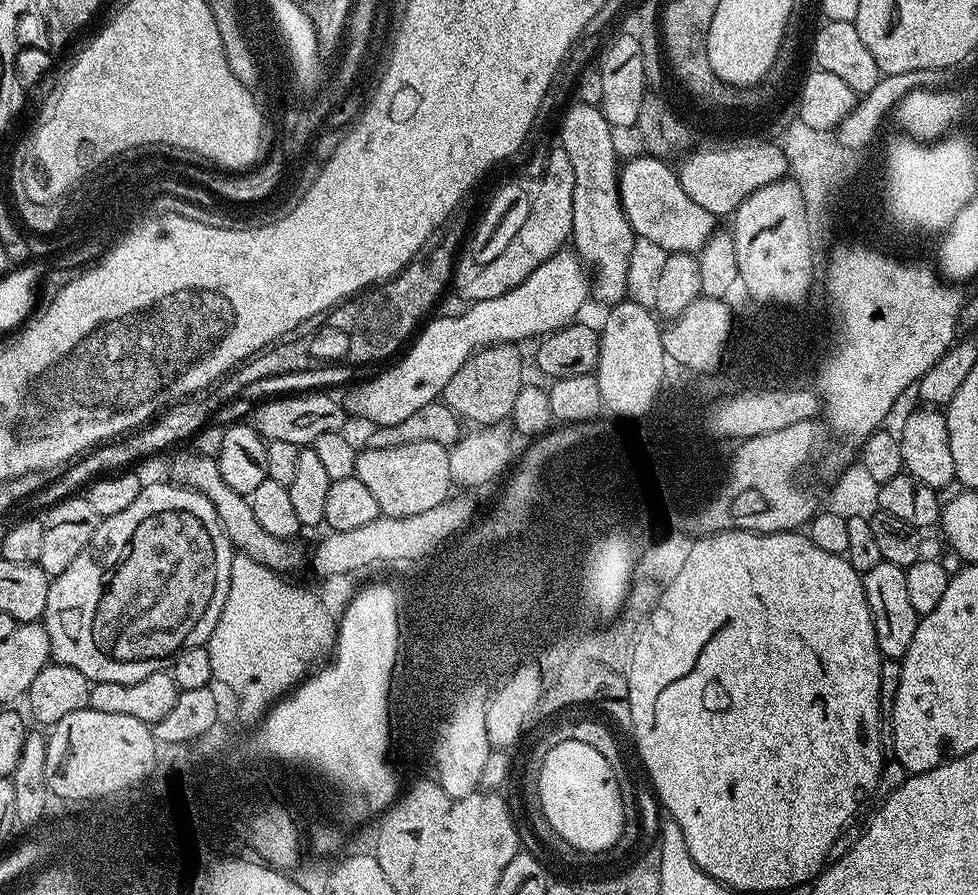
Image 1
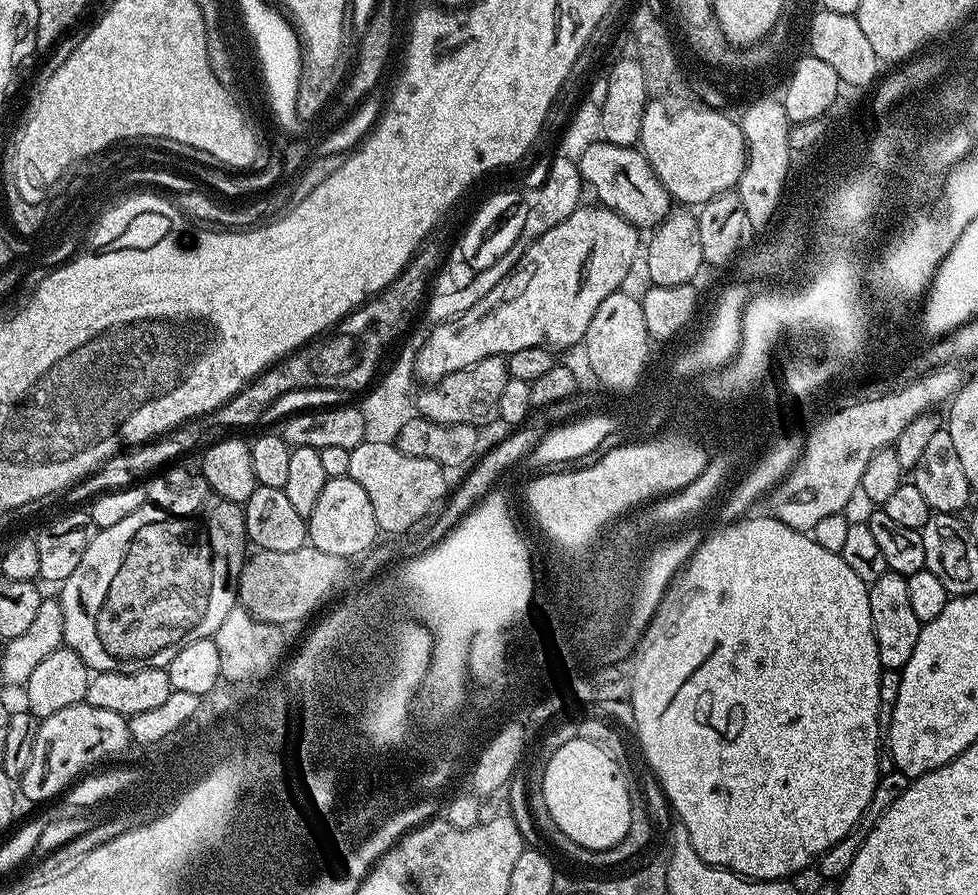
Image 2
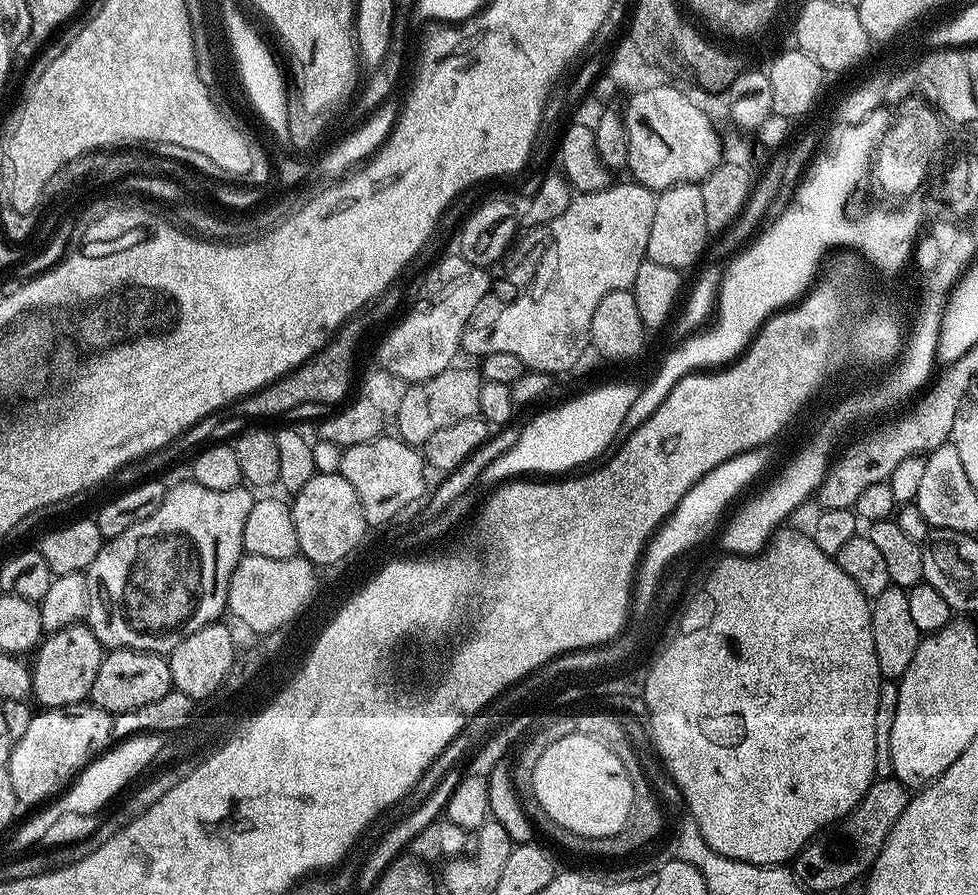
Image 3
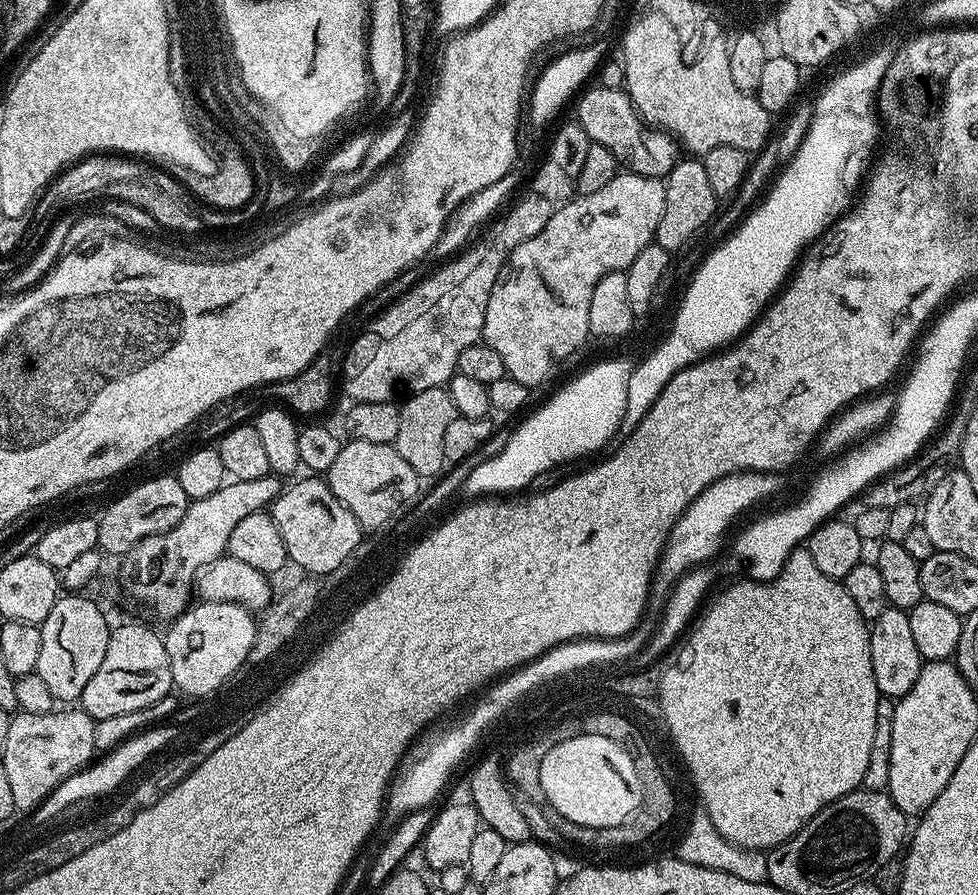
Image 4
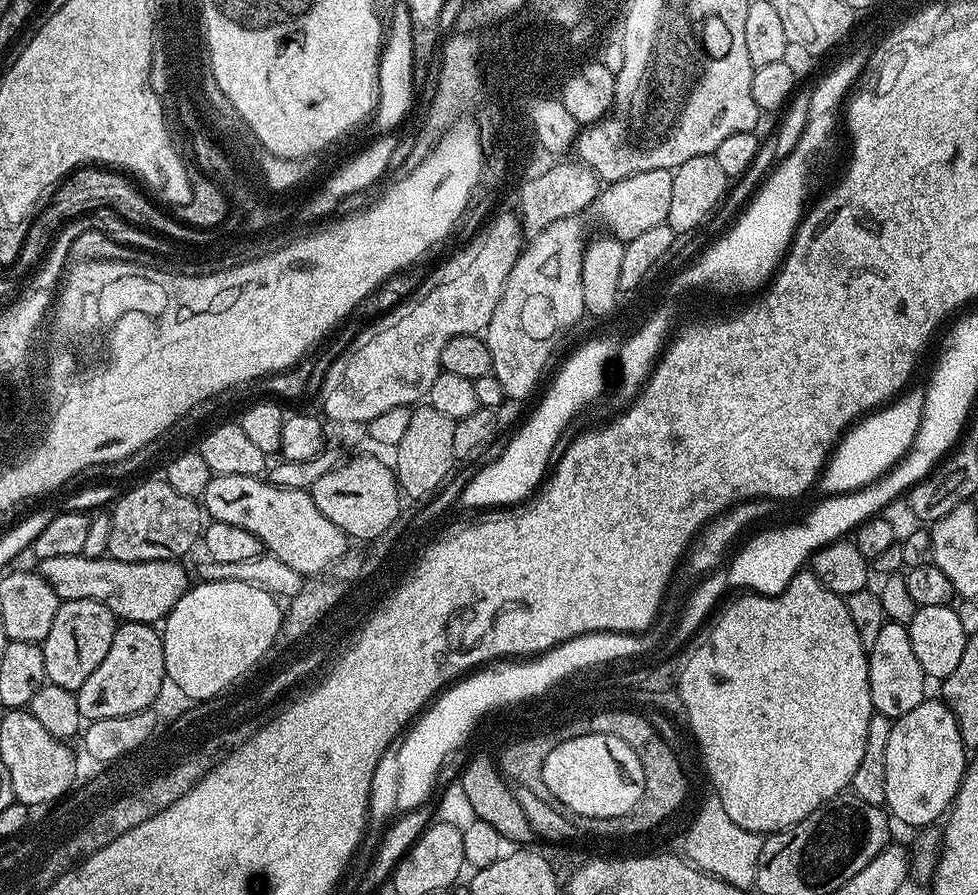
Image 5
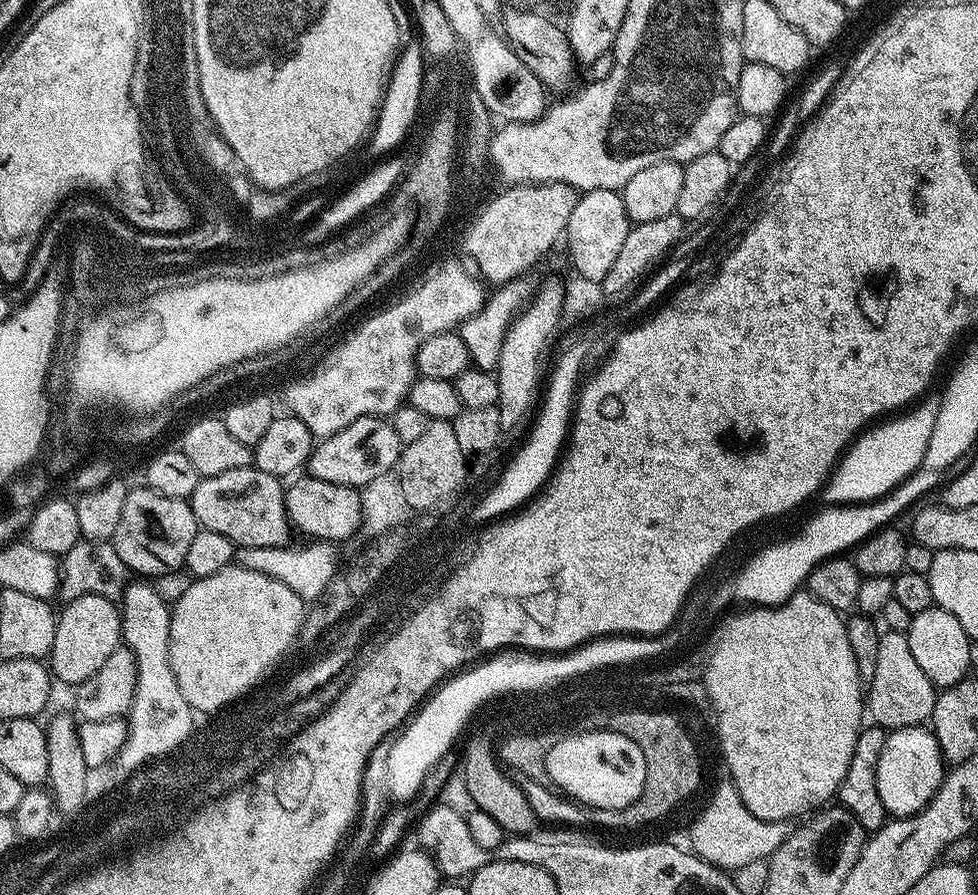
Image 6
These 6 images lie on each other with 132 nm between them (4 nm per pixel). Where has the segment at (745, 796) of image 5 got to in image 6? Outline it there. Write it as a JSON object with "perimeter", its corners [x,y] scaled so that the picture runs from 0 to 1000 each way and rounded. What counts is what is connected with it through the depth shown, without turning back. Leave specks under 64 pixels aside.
{"perimeter":[[[825,659],[813,661],[802,675],[769,677],[761,683],[765,684],[746,689],[737,699],[736,712],[730,715],[732,733],[728,733],[728,743],[724,745],[724,769],[728,769],[728,778],[732,778],[736,813],[740,813],[740,856],[746,875],[755,883],[755,887],[759,887],[759,896],[763,896],[763,905],[767,905],[771,914],[810,918],[813,912],[822,914],[842,904],[850,895],[847,893],[850,889],[852,893],[858,886],[861,869],[865,869],[865,859],[869,857],[869,847],[873,847],[873,829],[877,829],[877,820],[885,804],[885,769],[877,753],[873,726],[869,726],[864,689],[845,677],[845,673],[836,673],[836,668],[832,668]]]}

